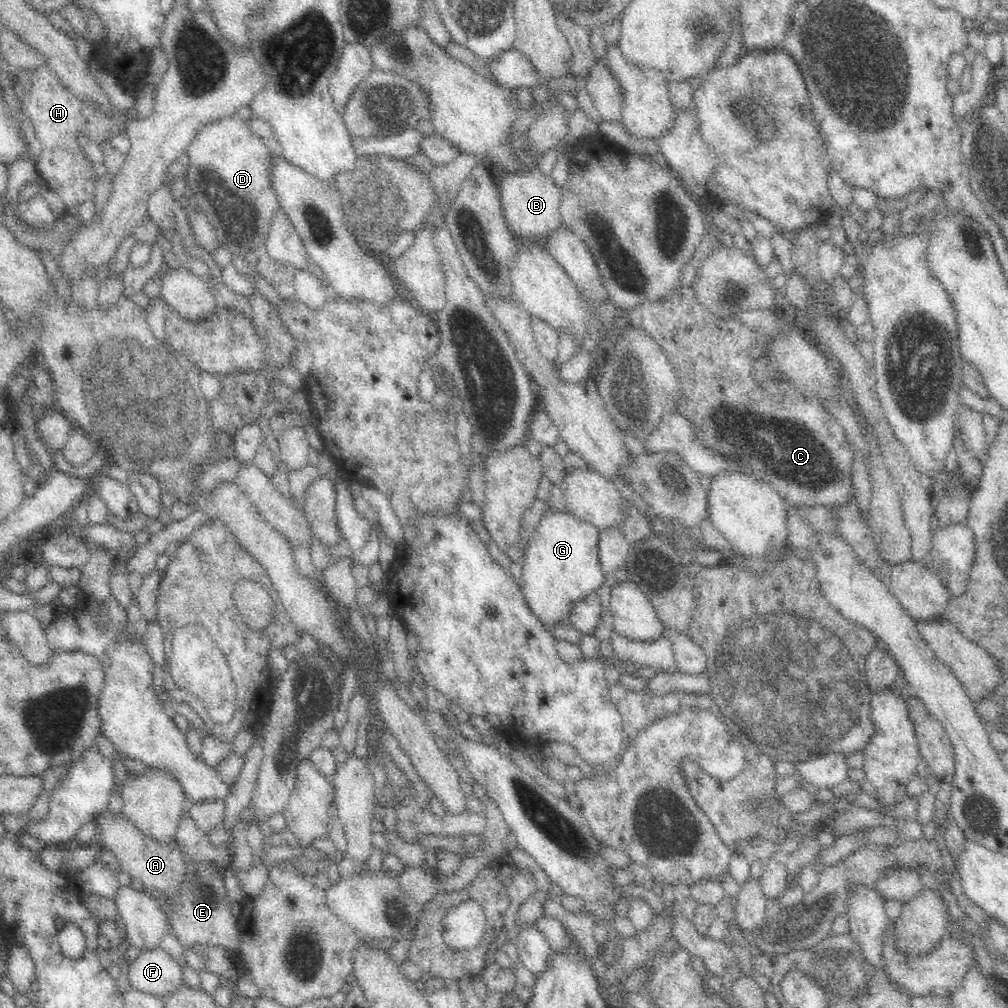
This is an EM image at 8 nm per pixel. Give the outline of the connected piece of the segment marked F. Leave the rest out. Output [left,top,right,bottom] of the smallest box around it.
[126,947,183,998]

